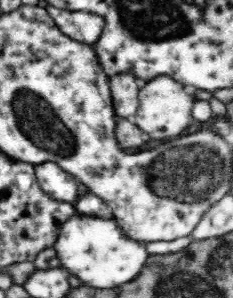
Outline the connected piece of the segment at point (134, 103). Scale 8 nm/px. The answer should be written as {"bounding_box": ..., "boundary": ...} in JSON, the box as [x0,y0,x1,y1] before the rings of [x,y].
{"bounding_box":[108,72,140,119],"boundary":[[[127,72],[113,76],[108,80],[108,85],[117,119],[127,119],[128,116],[135,115],[140,104],[137,95],[140,81]]]}

